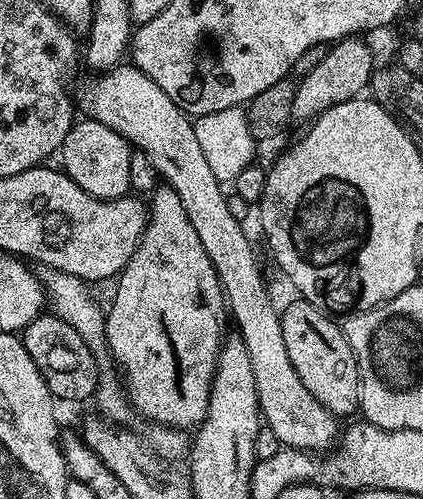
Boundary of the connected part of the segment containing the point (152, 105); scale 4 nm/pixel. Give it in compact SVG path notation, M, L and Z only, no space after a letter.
M118 65L98 79L101 80L93 87L88 112L97 122L107 125L107 129L115 129L130 147L151 157L151 165L155 165L158 176L179 193L179 201L183 201L183 209L187 209L191 226L199 233L199 241L203 241L203 249L207 249L207 257L211 257L215 265L221 289L225 292L228 314L232 322L233 319L237 322L236 334L241 336L243 345L247 345L247 357L251 357L251 373L255 377L261 406L259 415L264 426L279 437L282 448L310 453L327 450L333 438L335 443L339 435L338 416L303 385L287 353L279 307L269 296L257 255L241 228L242 220L231 217L226 192L221 192L223 184L207 166L207 157L203 157L203 149L195 138L194 120L138 67Z

